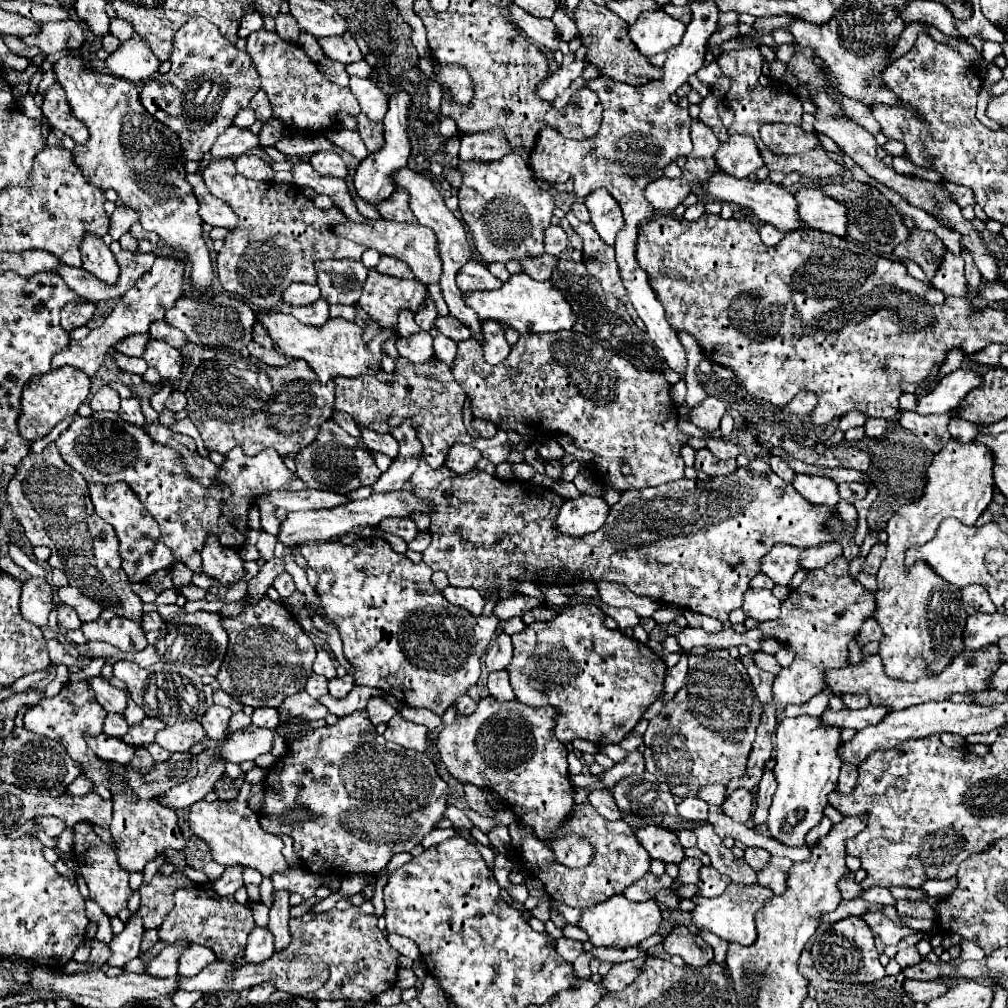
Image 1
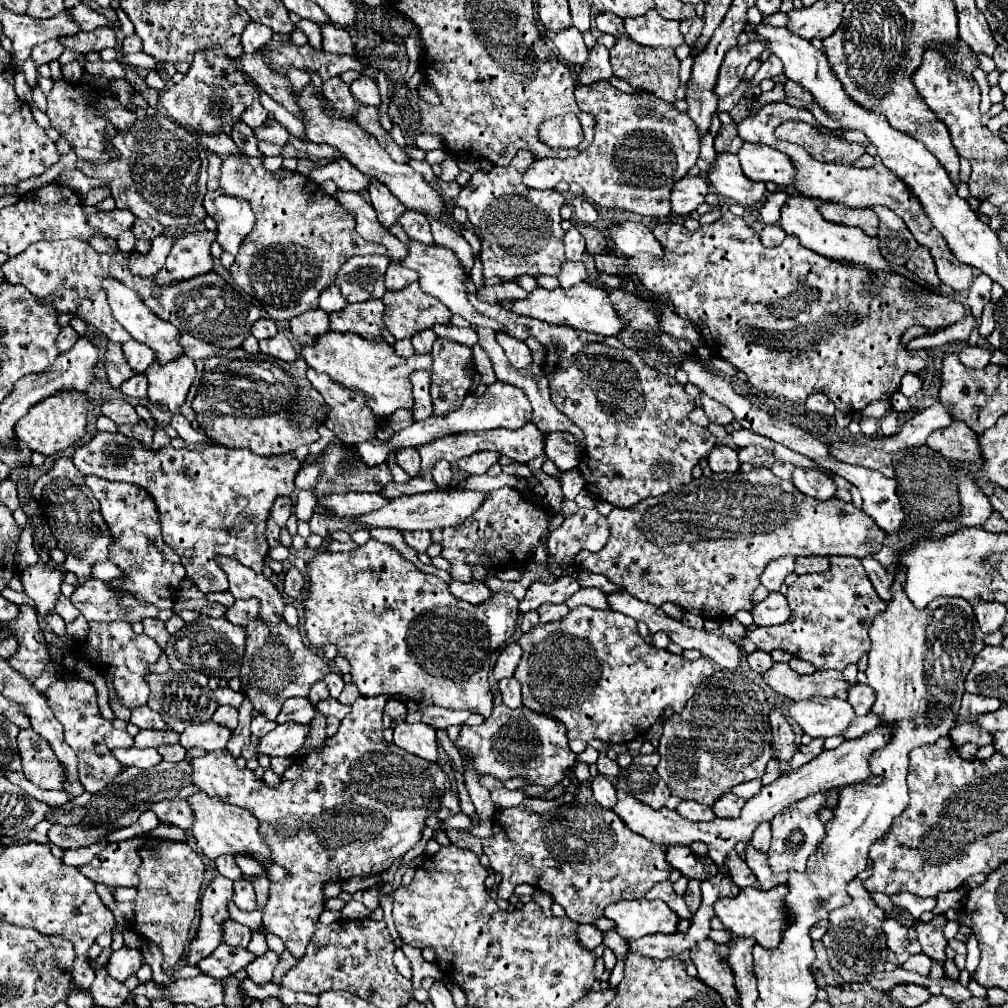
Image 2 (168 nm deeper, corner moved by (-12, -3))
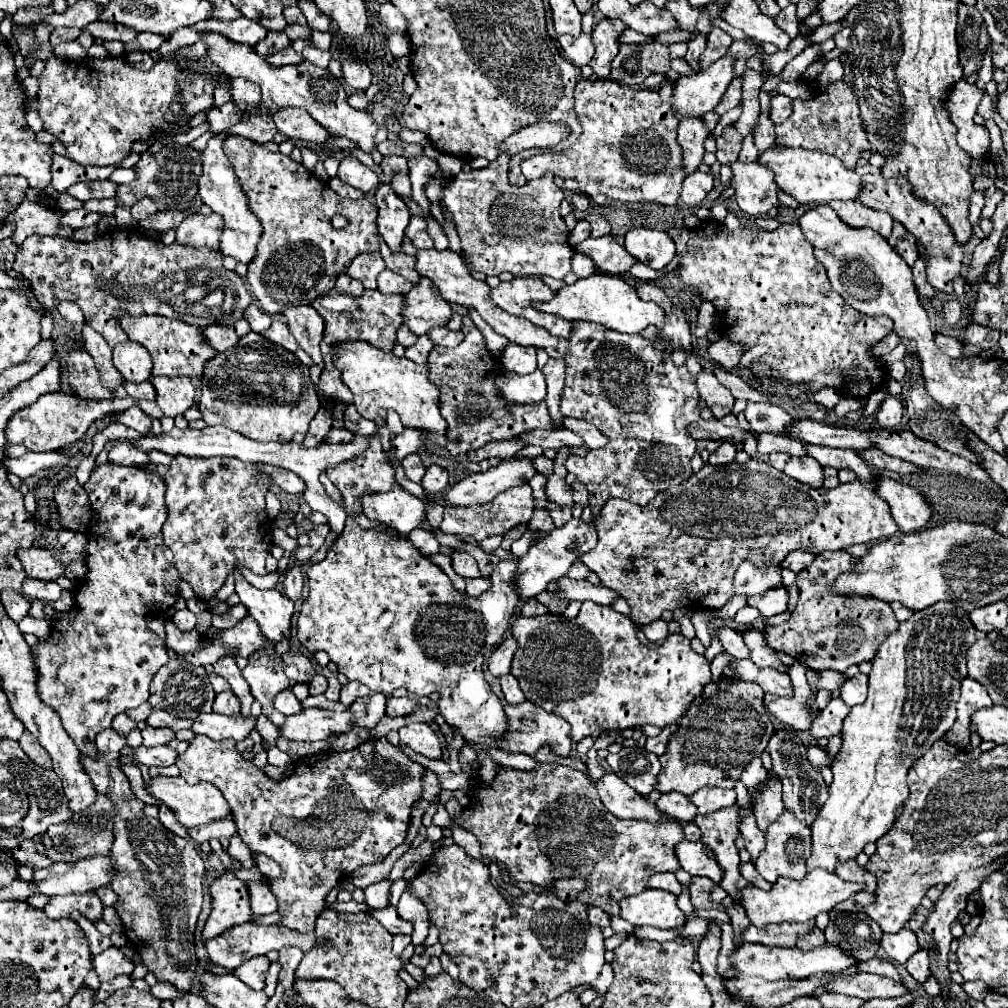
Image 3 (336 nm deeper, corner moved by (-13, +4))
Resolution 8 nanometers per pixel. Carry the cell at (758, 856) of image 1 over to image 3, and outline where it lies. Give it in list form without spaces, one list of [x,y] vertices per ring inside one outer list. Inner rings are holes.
[[[780,781],[768,783],[760,791],[760,797],[754,803],[754,817],[756,817],[758,829],[766,831],[768,825],[774,823],[782,815],[782,811],[784,811],[784,805],[782,805],[782,787],[780,787]]]

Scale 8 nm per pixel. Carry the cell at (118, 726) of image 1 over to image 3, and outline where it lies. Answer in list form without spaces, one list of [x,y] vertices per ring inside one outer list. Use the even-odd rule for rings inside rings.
[[[106,729],[104,733],[96,735],[98,759],[88,759],[84,763],[84,771],[90,775],[92,783],[96,785],[98,793],[106,793],[118,807],[118,815],[114,817],[114,845],[112,857],[118,863],[118,875],[110,883],[110,887],[118,893],[118,901],[114,905],[118,917],[122,919],[124,933],[130,943],[140,951],[144,965],[156,975],[158,981],[168,981],[176,985],[180,991],[190,991],[196,979],[196,953],[194,953],[194,929],[202,907],[202,875],[204,875],[204,861],[196,847],[188,839],[180,839],[168,829],[160,827],[158,819],[148,819],[142,813],[144,803],[138,801],[130,791],[130,781],[118,767],[120,749],[126,745],[126,737],[114,729]]]

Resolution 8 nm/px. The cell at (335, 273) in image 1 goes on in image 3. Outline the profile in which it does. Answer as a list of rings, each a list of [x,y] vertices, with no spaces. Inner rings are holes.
[[[362,253],[358,255],[350,267],[346,269],[346,273],[352,277],[352,279],[358,279],[366,289],[376,289],[378,283],[376,283],[376,277],[384,271],[384,259],[380,257],[380,253]]]

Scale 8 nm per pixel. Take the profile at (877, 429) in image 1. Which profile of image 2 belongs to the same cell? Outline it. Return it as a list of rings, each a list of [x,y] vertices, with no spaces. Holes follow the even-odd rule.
[[[889,412],[887,416],[881,418],[881,430],[887,436],[891,436],[891,434],[895,434],[895,430],[899,430],[899,420],[897,420],[895,412]]]

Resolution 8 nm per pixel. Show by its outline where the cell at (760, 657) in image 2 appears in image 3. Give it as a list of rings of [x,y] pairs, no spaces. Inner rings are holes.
[[[724,627],[718,635],[720,635],[720,641],[722,641],[722,649],[724,649],[728,655],[732,655],[732,657],[736,657],[736,659],[748,659],[748,657],[750,657],[748,645],[744,643],[744,639],[742,639],[734,629]]]

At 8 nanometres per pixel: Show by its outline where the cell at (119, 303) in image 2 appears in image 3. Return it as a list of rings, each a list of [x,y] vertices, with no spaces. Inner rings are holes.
[[[122,315],[120,317],[120,327],[128,333],[132,341],[142,343],[154,361],[152,375],[166,375],[166,377],[176,377],[176,375],[188,375],[188,377],[200,377],[200,371],[204,363],[216,355],[210,347],[204,345],[204,337],[200,337],[200,329],[180,323],[176,319],[168,317],[158,317],[158,315]]]

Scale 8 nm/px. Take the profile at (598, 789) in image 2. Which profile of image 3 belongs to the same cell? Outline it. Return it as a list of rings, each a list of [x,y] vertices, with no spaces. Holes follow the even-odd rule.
[[[590,749],[590,751],[588,751],[586,763],[588,763],[588,777],[590,777],[592,781],[598,781],[598,779],[604,777],[606,769],[604,769],[604,765],[596,759],[596,749]]]

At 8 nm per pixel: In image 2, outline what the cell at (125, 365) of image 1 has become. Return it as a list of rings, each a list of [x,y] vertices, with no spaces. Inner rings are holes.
[[[107,342],[105,346],[105,354],[103,354],[103,366],[109,378],[109,384],[113,388],[119,388],[125,380],[129,380],[133,376],[133,370],[129,368],[127,360],[123,358],[123,350],[119,344]]]

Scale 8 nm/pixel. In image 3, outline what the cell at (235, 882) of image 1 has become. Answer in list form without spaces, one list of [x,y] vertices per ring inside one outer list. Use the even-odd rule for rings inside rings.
[[[248,881],[246,883],[248,893],[250,893],[250,907],[252,913],[264,915],[264,913],[274,913],[276,911],[276,897],[272,895],[270,887],[262,881]]]

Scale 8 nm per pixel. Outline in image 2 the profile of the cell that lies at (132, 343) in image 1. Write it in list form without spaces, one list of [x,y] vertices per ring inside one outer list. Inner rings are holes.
[[[129,340],[121,348],[123,348],[123,354],[127,358],[127,364],[131,366],[131,370],[135,374],[143,374],[155,362],[155,352],[145,344]]]

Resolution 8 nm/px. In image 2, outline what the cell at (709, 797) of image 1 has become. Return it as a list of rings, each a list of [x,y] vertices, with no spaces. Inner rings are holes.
[[[751,780],[751,782],[745,782],[745,784],[735,786],[731,792],[737,794],[737,796],[741,796],[741,798],[745,798],[745,800],[749,800],[755,794],[759,794],[759,790],[761,790],[761,780]]]

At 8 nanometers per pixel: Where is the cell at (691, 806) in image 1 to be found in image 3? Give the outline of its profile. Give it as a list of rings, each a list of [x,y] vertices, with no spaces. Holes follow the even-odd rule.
[[[666,793],[656,801],[656,805],[660,807],[660,811],[664,811],[666,815],[682,823],[688,823],[698,815],[696,805],[690,801],[688,795],[682,795],[682,793]]]

